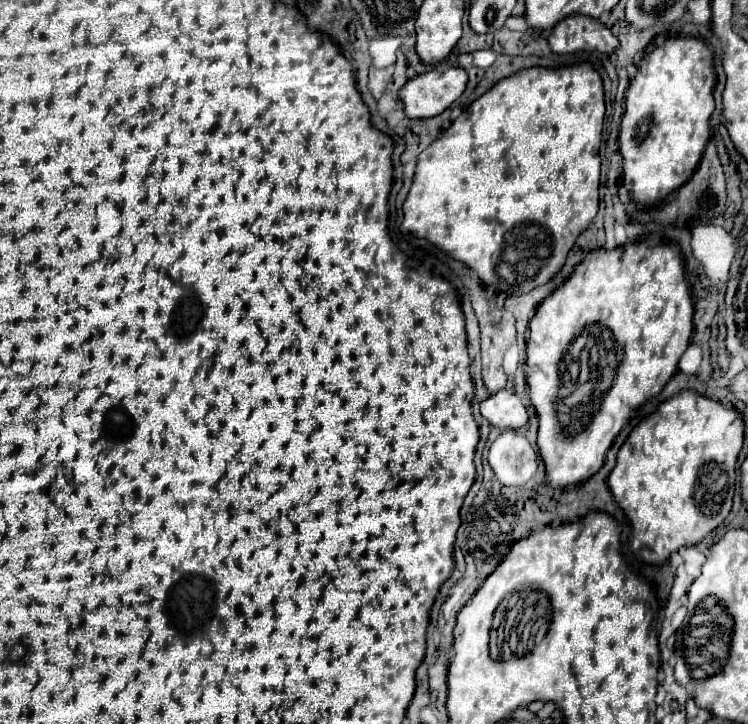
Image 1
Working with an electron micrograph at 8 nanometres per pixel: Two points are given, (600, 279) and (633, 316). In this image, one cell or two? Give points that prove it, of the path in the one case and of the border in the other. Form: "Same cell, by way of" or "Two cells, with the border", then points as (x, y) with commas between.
Same cell, by way of (617, 300)

